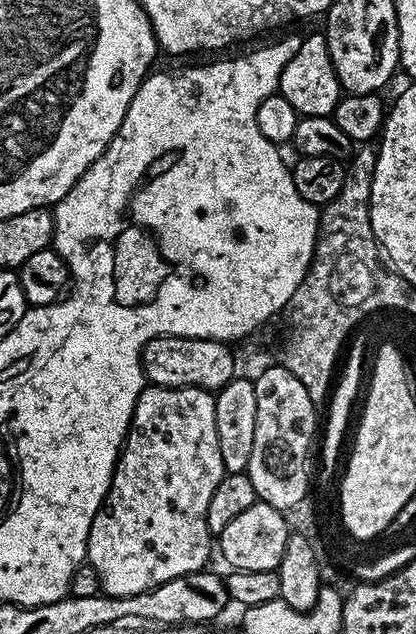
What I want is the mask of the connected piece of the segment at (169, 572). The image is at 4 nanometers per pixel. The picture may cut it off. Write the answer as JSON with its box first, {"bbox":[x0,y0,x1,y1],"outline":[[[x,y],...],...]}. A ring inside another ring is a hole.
{"bbox":[87,386,226,597],"outline":[[[146,386],[133,410],[133,419],[129,423],[129,433],[125,437],[121,454],[117,457],[117,465],[113,469],[113,479],[109,483],[109,492],[105,495],[105,501],[101,504],[101,510],[93,518],[93,524],[89,530],[89,550],[87,563],[95,569],[99,580],[99,587],[104,594],[115,597],[127,597],[138,595],[144,591],[152,591],[154,587],[163,585],[175,577],[190,575],[202,570],[209,559],[209,526],[205,520],[207,505],[211,501],[211,493],[219,485],[219,481],[226,474],[223,465],[223,453],[219,453],[219,433],[215,429],[215,398],[210,392],[198,387],[154,387]]]}

